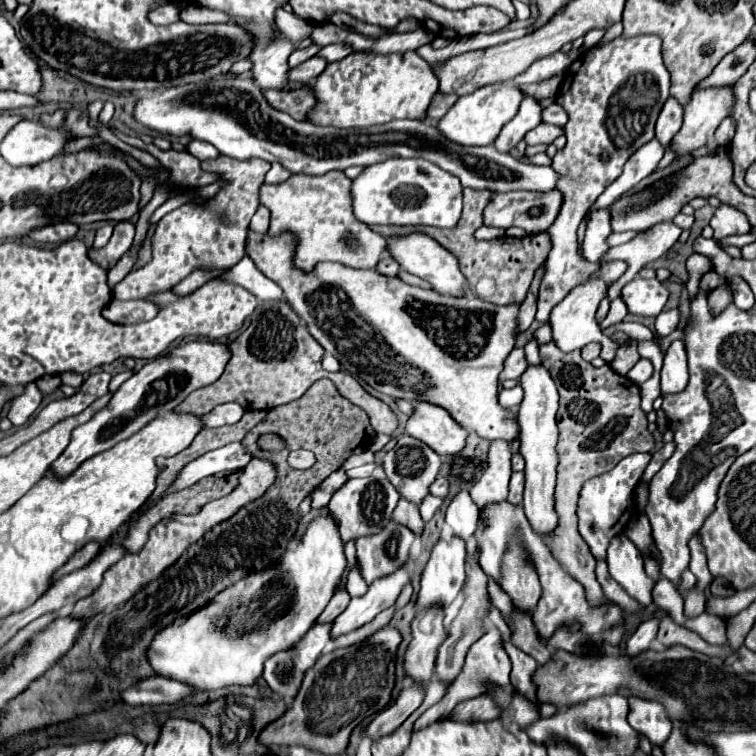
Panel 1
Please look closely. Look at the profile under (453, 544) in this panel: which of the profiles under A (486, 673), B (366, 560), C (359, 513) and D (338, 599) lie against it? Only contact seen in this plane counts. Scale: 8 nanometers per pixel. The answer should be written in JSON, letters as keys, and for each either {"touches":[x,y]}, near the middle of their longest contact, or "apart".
{"A":"apart","B":"apart","C":"apart","D":"apart"}

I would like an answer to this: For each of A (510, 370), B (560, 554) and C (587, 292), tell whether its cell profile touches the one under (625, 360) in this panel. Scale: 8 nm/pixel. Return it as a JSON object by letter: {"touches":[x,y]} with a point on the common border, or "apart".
{"A":"apart","B":{"touches":[616,372]},"C":{"touches":[614,355]}}

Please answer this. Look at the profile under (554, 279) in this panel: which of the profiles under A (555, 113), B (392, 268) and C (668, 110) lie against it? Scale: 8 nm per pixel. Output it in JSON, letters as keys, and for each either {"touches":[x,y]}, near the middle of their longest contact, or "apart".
{"A":{"touches":[566,111]},"B":"apart","C":{"touches":[658,115]}}

